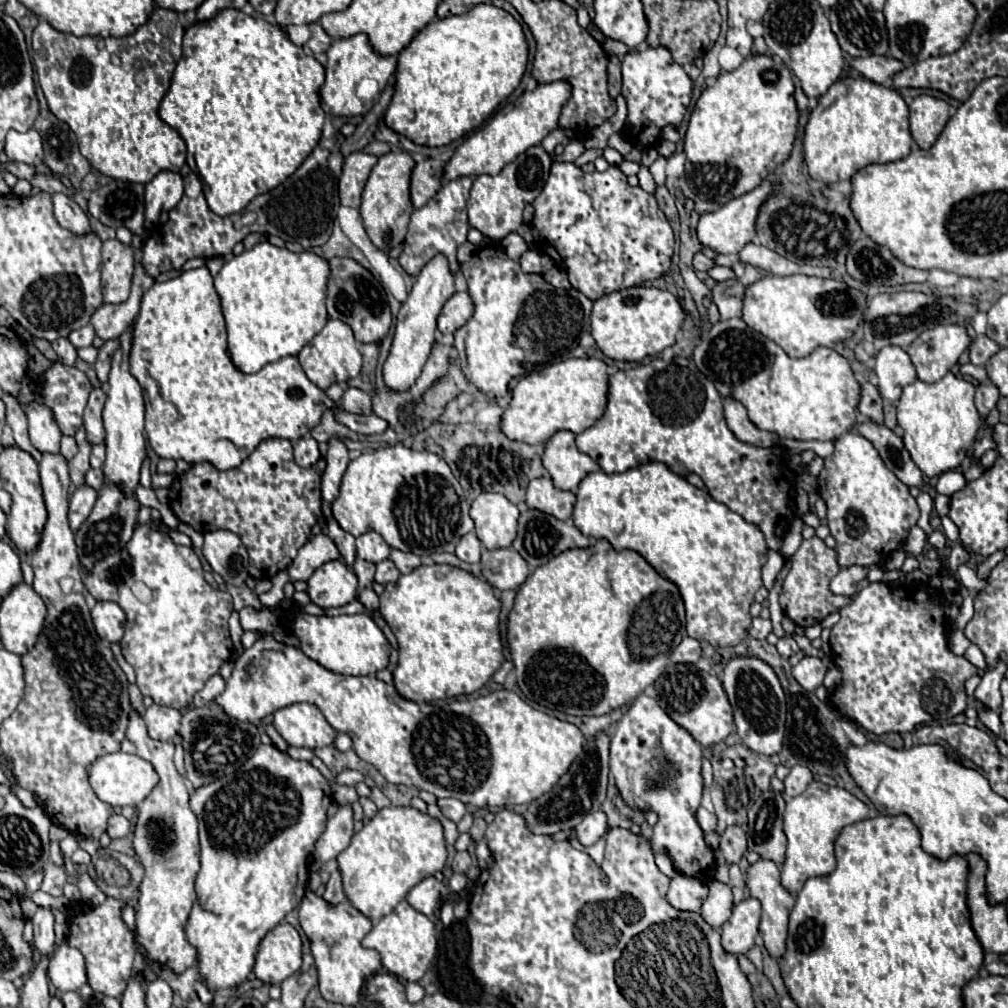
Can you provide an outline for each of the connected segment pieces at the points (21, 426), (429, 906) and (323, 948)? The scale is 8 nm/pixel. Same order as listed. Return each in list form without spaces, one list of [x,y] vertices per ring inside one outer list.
[[[7,392],[3,394],[3,402],[5,402],[5,406],[7,406],[7,424],[13,428],[13,436],[15,436],[17,448],[29,452],[29,454],[39,462],[41,452],[37,452],[37,450],[31,446],[29,436],[27,436],[27,414],[25,414],[25,410],[21,408],[19,400],[17,400],[15,396],[7,394]]]
[[[429,876],[429,878],[421,880],[417,886],[413,886],[405,900],[417,912],[433,918],[441,904],[441,884],[433,876]]]
[[[307,890],[299,908],[299,924],[311,942],[311,954],[315,958],[315,968],[319,974],[317,986],[321,990],[321,996],[327,1002],[355,1006],[369,976],[383,970],[379,952],[361,946],[361,940],[373,926],[371,920],[355,910],[347,900],[337,906],[329,906],[323,898]]]

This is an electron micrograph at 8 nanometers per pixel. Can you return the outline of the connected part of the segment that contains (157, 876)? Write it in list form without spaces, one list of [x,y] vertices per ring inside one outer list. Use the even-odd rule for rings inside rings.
[[[135,712],[129,716],[127,738],[137,746],[137,756],[151,762],[159,774],[159,784],[137,808],[139,814],[133,832],[135,860],[145,870],[135,908],[135,942],[145,948],[145,954],[143,966],[135,972],[141,976],[141,982],[147,984],[151,980],[147,962],[167,966],[175,974],[181,974],[197,962],[197,952],[187,942],[183,928],[195,902],[193,884],[199,872],[199,838],[197,816],[189,808],[189,790],[185,786],[185,778],[175,770],[173,764],[173,744],[151,740],[147,736],[143,718],[139,718]]]

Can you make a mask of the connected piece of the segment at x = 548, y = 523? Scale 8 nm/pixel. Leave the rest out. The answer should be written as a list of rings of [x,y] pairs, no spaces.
[[[519,502],[517,506],[521,510],[521,518],[519,518],[519,534],[513,542],[513,548],[527,560],[527,564],[531,568],[547,564],[551,560],[551,556],[559,556],[565,550],[589,548],[591,546],[591,540],[587,536],[581,536],[581,532],[573,524],[557,520],[555,516],[543,514],[539,510],[531,510],[531,508],[525,506],[525,502]]]

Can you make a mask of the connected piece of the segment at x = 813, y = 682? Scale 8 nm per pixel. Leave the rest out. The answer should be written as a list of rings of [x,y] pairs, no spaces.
[[[805,656],[797,666],[793,666],[793,678],[805,688],[805,690],[817,690],[823,684],[823,678],[827,674],[825,664],[821,658],[809,658]]]

